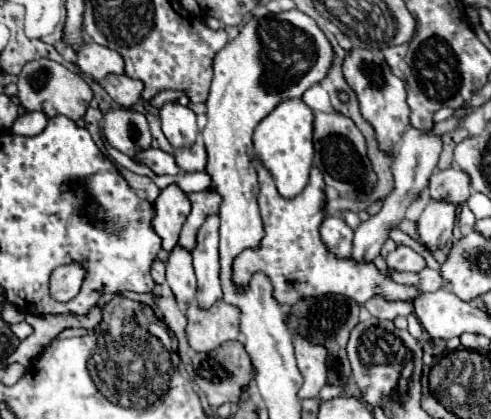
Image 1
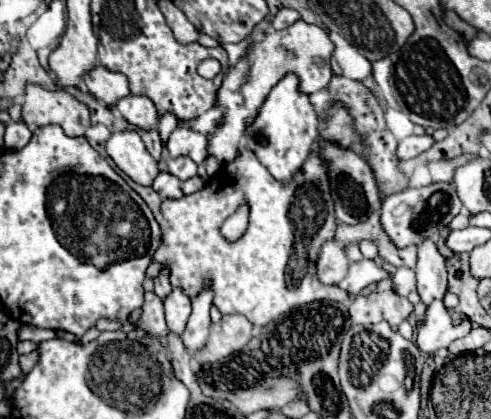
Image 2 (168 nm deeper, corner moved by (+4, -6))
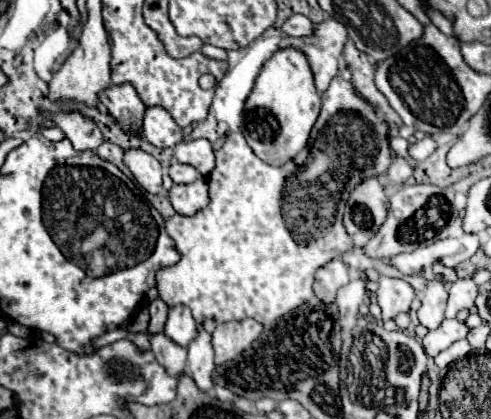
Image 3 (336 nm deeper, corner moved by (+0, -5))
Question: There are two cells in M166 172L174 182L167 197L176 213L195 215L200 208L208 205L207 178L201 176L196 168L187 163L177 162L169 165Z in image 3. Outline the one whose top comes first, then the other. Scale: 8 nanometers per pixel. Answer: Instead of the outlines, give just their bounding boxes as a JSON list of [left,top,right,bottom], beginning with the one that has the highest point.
[[166,163,201,184],[167,176,209,215]]

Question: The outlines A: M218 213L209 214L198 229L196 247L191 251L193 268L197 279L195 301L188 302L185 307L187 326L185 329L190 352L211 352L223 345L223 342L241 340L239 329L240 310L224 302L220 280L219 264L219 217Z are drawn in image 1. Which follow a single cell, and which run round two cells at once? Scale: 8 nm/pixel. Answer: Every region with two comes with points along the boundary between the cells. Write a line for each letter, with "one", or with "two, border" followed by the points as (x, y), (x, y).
A: two, border (222, 299), (218, 299), (206, 308), (201, 308), (195, 301)

